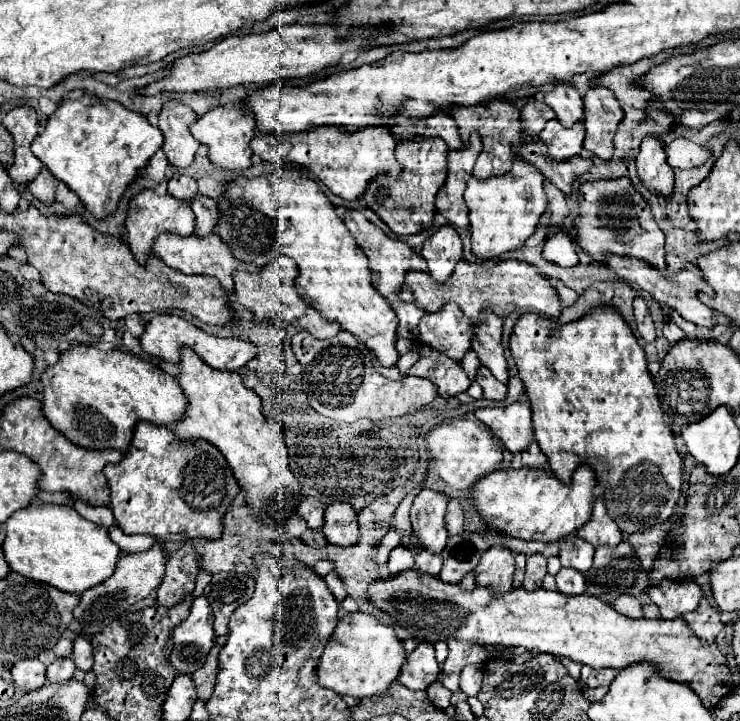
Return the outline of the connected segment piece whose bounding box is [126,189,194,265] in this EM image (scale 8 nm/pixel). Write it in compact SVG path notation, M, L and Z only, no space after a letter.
M146 189L130 201L130 211L126 219L126 243L130 245L132 255L142 265L148 261L148 255L152 253L152 245L160 233L174 233L180 237L192 235L194 233L194 213L188 203L180 203L178 199L172 199L172 195L160 197L154 191Z

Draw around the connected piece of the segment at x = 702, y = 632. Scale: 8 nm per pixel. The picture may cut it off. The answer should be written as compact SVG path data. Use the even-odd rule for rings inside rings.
M702 599L700 607L694 613L682 615L682 619L688 623L688 627L694 631L694 635L704 643L704 645L712 645L716 635L722 629L722 621L720 621L720 613L716 607L712 607L708 603L708 599Z

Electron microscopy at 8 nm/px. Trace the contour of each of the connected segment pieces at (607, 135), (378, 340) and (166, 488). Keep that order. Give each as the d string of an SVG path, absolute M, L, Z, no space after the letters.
M590 87L584 95L584 127L586 127L586 139L584 149L592 155L608 161L614 153L614 133L618 129L618 123L624 117L624 111L618 103L618 99L608 91L606 87Z
M280 171L252 181L238 177L228 185L218 207L220 221L216 233L228 243L236 259L256 267L268 265L278 255L294 259L300 267L300 277L296 279L300 297L326 321L336 321L344 331L362 341L382 367L398 363L400 355L394 343L398 317L392 305L374 289L366 255L314 181L298 171Z
M142 421L124 459L104 467L110 485L116 525L126 533L148 533L156 539L220 539L222 517L240 493L226 459L210 443L176 441L168 427Z

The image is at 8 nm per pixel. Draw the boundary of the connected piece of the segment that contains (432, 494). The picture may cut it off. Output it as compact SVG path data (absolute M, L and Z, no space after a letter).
M422 489L410 509L412 531L420 539L422 549L440 555L446 547L448 533L444 529L444 513L448 499L444 495L436 495L436 491Z

